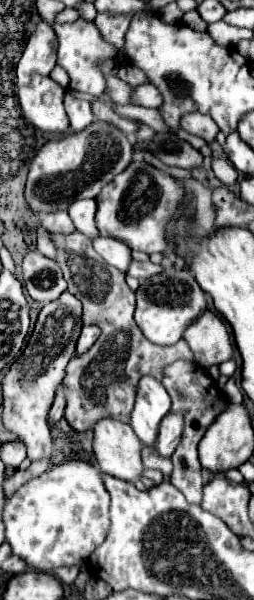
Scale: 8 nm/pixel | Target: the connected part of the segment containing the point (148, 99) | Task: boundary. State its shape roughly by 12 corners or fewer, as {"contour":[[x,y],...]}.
{"contour":[[154,85],[136,87],[132,99],[142,107],[164,103]]}

